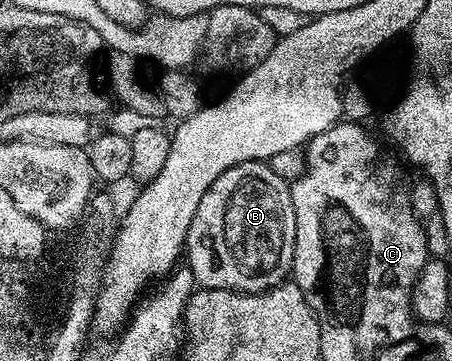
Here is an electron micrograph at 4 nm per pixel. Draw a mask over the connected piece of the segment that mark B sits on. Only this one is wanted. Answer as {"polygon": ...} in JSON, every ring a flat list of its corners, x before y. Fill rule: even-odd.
{"polygon":[[264,161,244,162,235,168,227,168,203,192,195,216,191,216,191,228,187,228,184,257,187,268,193,273,193,281,206,290,240,290,246,294,260,294,272,286,279,286,290,277,295,248,295,208,289,195,290,183,275,176]]}

